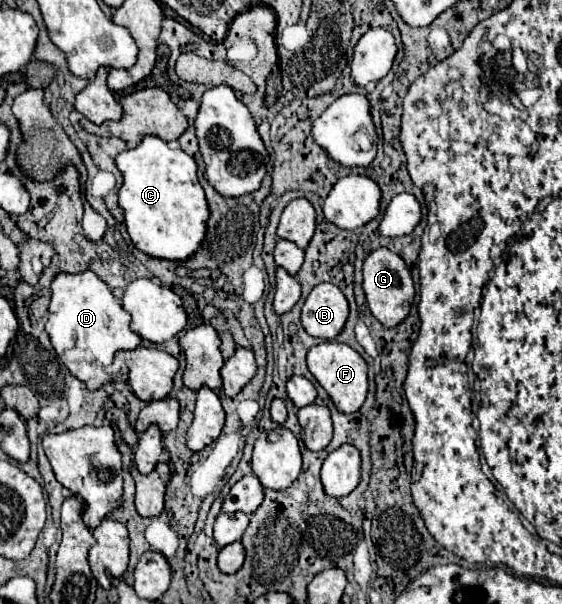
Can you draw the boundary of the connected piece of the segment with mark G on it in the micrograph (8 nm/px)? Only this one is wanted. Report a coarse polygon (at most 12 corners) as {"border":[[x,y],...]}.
{"border":[[387,247],[363,263],[363,291],[385,327],[415,301],[407,263]]}

